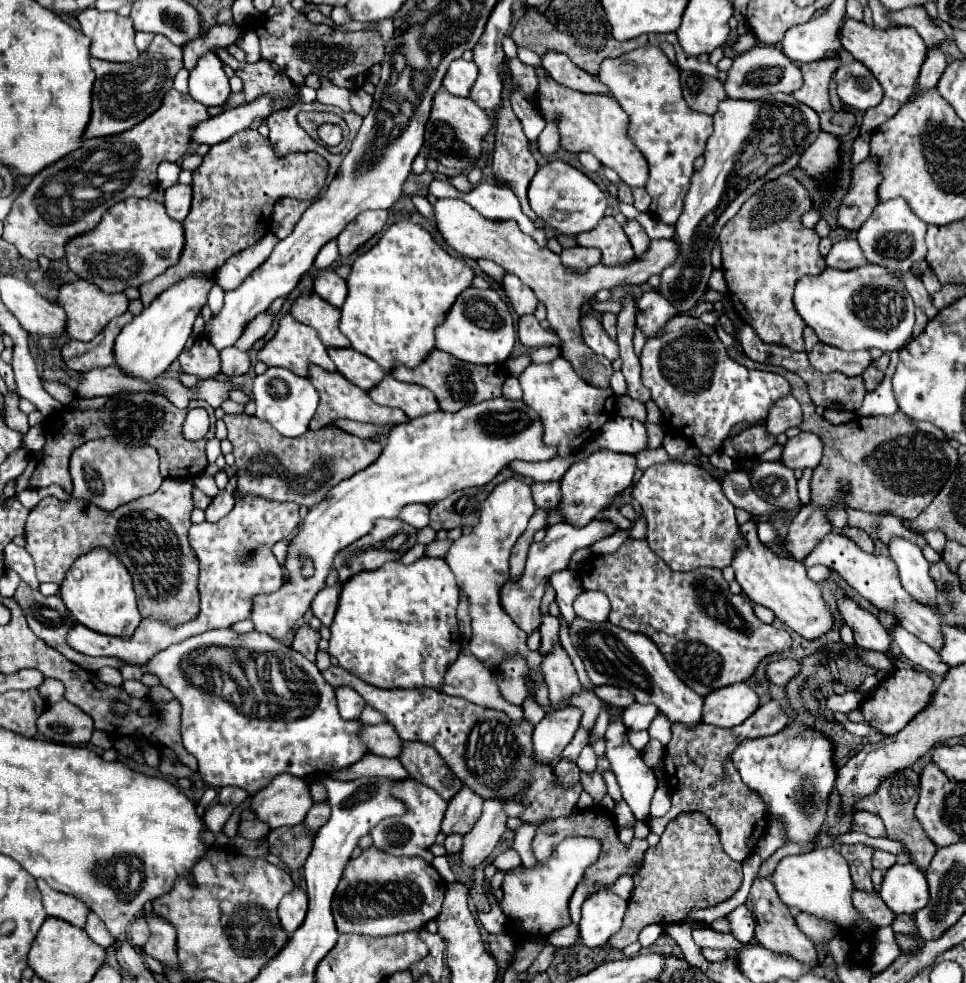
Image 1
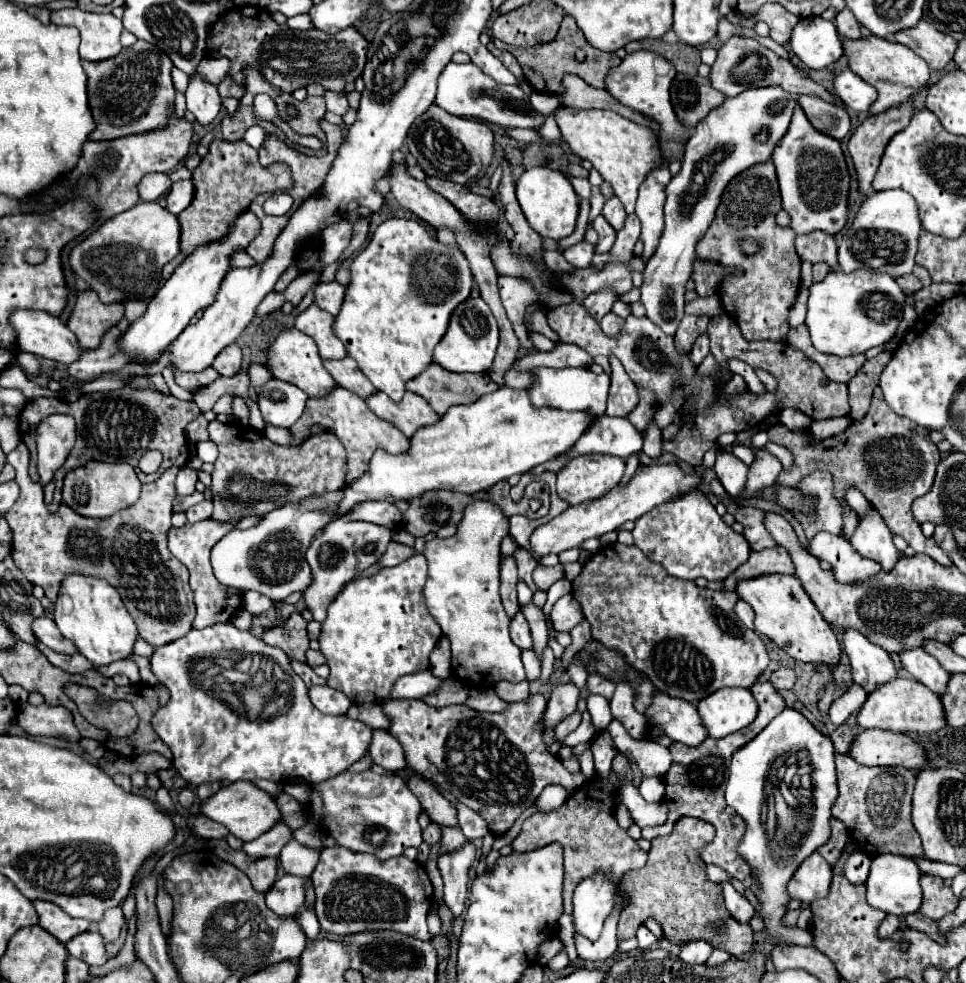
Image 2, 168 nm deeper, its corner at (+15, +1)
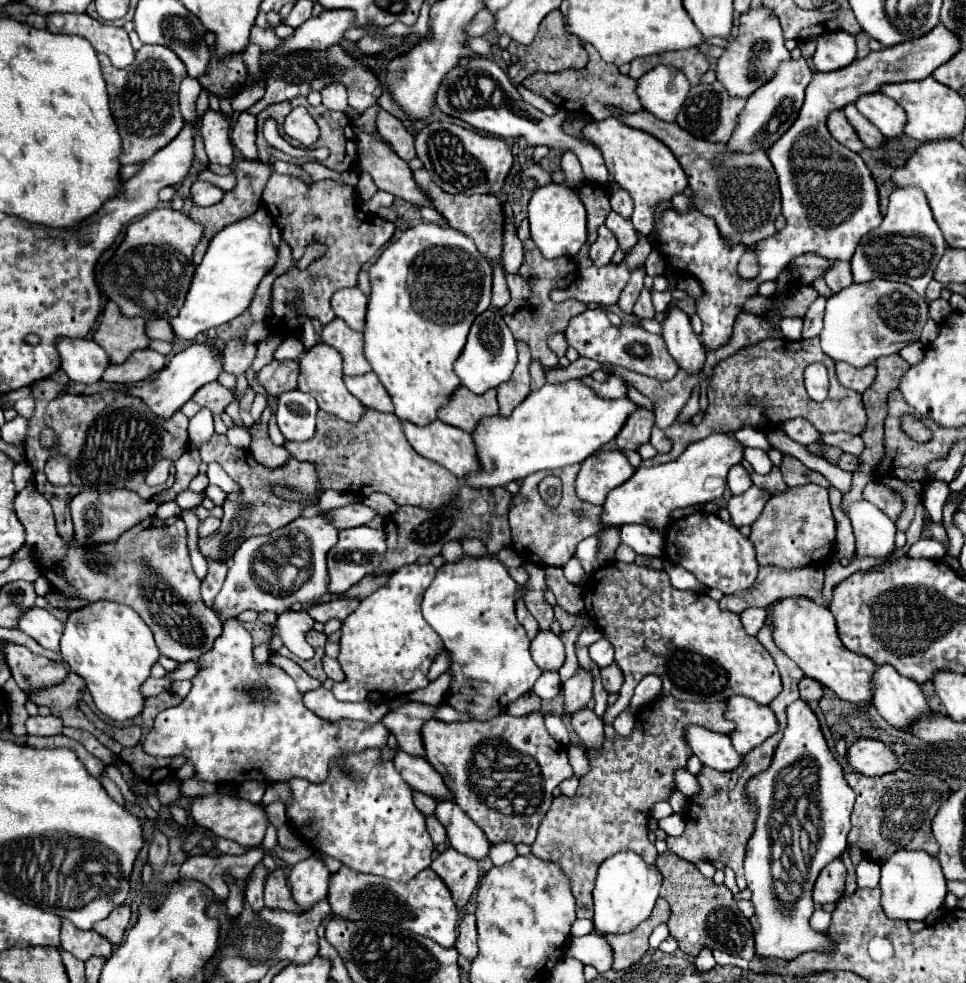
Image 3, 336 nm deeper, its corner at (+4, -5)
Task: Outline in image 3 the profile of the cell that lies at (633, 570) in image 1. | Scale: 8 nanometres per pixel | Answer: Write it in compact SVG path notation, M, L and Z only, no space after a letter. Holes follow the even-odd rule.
M612 561L592 573L584 585L586 615L604 631L608 641L616 649L616 663L624 671L624 685L620 689L618 701L606 709L604 723L612 723L614 717L630 705L636 683L648 673L656 673L664 681L664 693L680 701L726 701L732 695L746 695L760 705L770 705L770 701L780 695L782 681L780 673L770 659L768 651L756 637L746 635L740 615L720 611L718 603L704 593L680 591L672 587L666 571L656 571L652 567L636 563Z

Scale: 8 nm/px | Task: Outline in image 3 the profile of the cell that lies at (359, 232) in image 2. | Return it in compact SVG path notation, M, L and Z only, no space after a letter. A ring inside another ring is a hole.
M274 173L266 187L264 187L264 193L262 193L262 201L266 203L266 209L268 213L272 215L274 223L278 225L284 241L292 247L292 257L298 261L306 249L306 245L310 241L322 241L328 245L328 253L314 261L312 265L308 265L308 269L300 269L298 263L294 263L284 275L280 275L276 281L274 281L274 287L272 287L272 315L268 317L268 329L272 335L278 335L278 337L288 337L288 335L298 335L304 327L304 319L318 319L322 325L330 323L336 315L334 311L330 309L330 299L336 291L340 289L346 289L346 287L356 287L358 285L358 273L362 269L362 265L366 261L370 261L378 249L382 245L386 245L396 227L394 223L388 223L388 221L382 221L380 217L370 217L370 215L360 215L358 209L356 209L356 191L352 187L346 187L342 183L336 183L336 181L320 181L320 183L312 183L312 185L306 185L298 179L292 179L288 175L278 175Z

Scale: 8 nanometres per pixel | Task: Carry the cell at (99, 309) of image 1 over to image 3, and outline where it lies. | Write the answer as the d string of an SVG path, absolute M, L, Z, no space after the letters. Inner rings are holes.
M110 301L102 313L98 331L94 333L94 341L108 351L110 361L118 365L124 363L132 351L148 349L150 337L146 335L146 323L142 317L128 319L120 313L118 305Z

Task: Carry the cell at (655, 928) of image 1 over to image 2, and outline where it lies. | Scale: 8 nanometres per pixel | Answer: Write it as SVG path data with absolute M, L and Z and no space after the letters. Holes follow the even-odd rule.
M641 925L639 931L637 931L637 941L639 941L639 947L641 947L641 949L647 949L647 947L651 947L657 939L653 937L653 933L651 933L649 929L645 929L645 925Z

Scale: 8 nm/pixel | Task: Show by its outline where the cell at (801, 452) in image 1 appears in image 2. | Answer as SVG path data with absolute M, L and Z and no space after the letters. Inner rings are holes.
M765 447L757 449L755 461L749 467L745 497L755 497L757 491L761 491L767 485L773 485L779 473L781 473L781 461L773 453L769 453Z

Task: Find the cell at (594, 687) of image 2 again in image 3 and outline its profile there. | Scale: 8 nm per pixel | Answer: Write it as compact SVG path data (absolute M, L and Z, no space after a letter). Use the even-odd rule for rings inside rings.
M616 663L600 669L600 677L602 677L602 685L608 693L618 693L624 683L624 675L622 675L620 667L616 667Z

